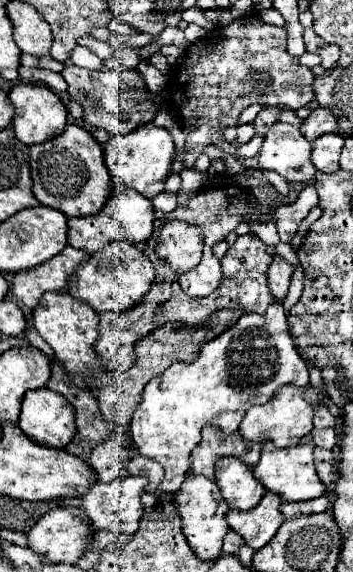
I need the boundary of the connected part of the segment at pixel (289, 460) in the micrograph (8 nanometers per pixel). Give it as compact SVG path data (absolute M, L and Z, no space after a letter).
M271 441L263 445L261 461L253 467L253 475L269 489L281 495L283 501L307 501L315 499L325 491L325 485L317 479L317 471L313 467L313 449L315 445L311 441L301 441L293 447L277 447Z

